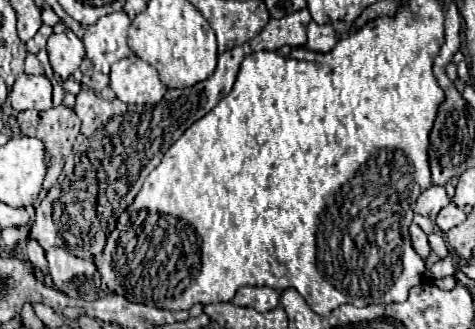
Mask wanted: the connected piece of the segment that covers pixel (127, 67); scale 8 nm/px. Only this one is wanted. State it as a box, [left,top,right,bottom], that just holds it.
[110,54,166,104]

